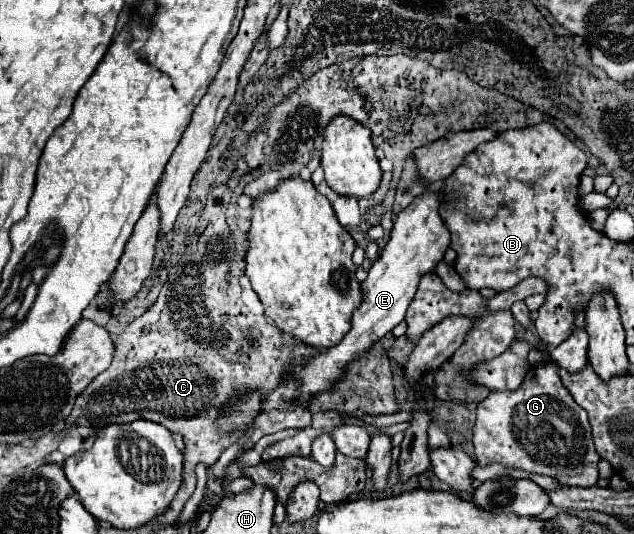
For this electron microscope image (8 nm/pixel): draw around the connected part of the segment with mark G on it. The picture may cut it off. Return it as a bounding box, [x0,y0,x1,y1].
[472,361,600,487]

